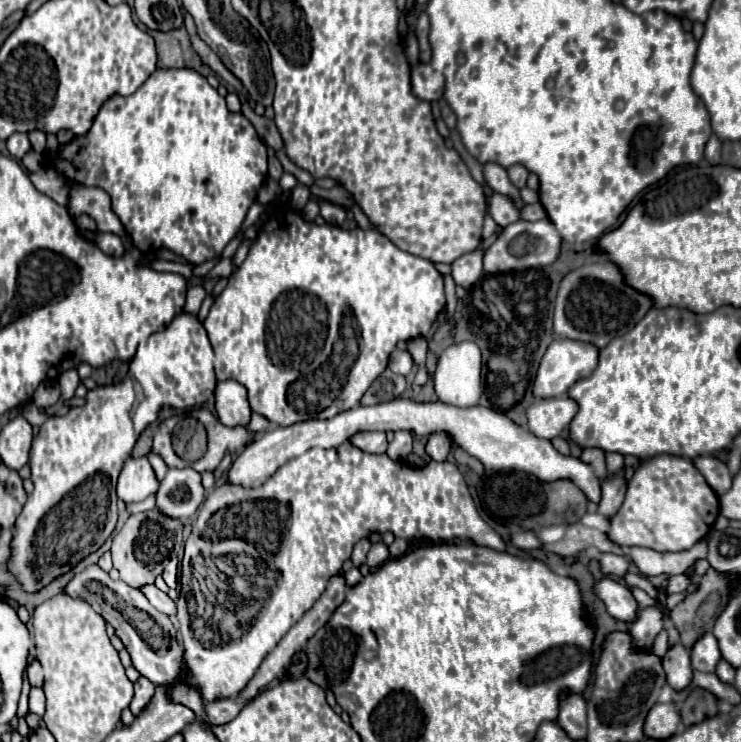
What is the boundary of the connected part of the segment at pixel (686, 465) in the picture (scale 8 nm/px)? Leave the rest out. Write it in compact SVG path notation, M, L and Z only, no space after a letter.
M656 455L644 461L628 483L626 499L610 519L608 537L626 547L648 547L660 553L678 553L696 545L718 517L718 497L702 473L686 457Z

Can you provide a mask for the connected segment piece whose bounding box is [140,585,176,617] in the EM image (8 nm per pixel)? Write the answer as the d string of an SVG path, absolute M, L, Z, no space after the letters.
M152 585L152 587L142 587L140 591L148 597L148 601L150 601L160 613L164 613L164 615L168 615L168 617L174 617L174 615L176 615L176 603L174 603L166 593L162 593L156 585Z

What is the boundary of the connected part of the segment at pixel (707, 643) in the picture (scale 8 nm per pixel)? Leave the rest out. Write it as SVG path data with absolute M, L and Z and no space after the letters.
M708 633L704 635L704 639L700 639L700 643L696 643L696 647L692 647L690 651L692 655L692 667L698 671L714 671L718 661L722 659L722 653L718 649L718 639Z

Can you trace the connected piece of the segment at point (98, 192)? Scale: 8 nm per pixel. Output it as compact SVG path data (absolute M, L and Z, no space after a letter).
M74 185L70 191L68 211L72 217L78 217L80 213L88 213L96 221L98 231L124 235L124 225L120 223L118 215L112 211L110 195L100 187Z

